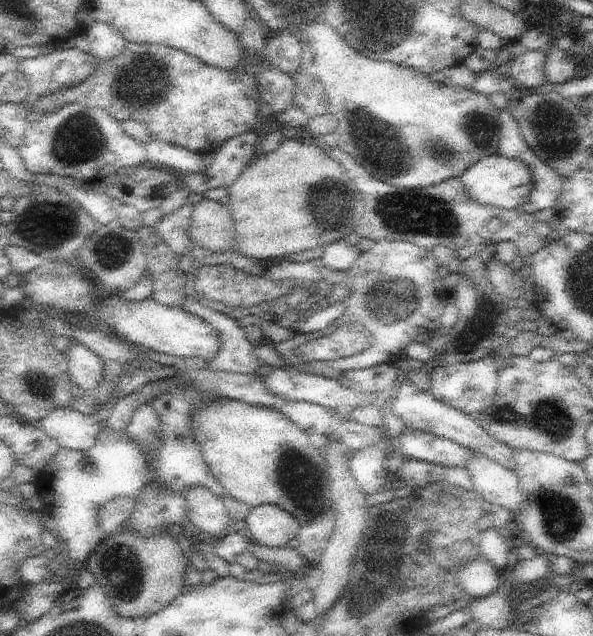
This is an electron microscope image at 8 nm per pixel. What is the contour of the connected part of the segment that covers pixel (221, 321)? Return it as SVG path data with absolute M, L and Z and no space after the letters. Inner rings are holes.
M189 297L185 298L182 308L210 323L222 340L221 352L215 359L207 361L209 370L256 373L261 365L258 346L245 337L245 331L237 321Z

